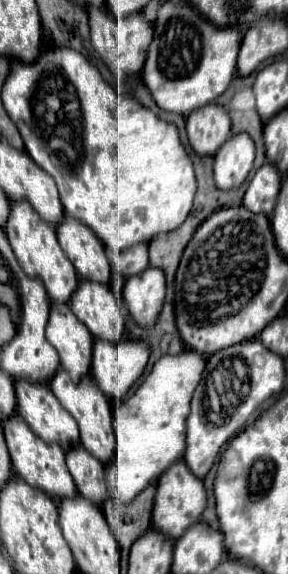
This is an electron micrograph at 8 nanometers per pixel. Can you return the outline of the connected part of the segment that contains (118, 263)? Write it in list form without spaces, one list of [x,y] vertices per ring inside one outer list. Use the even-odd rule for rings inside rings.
[[[137,243],[135,247],[129,247],[127,251],[121,251],[113,259],[113,271],[121,273],[123,277],[141,273],[143,269],[149,267],[149,251],[147,243]]]

